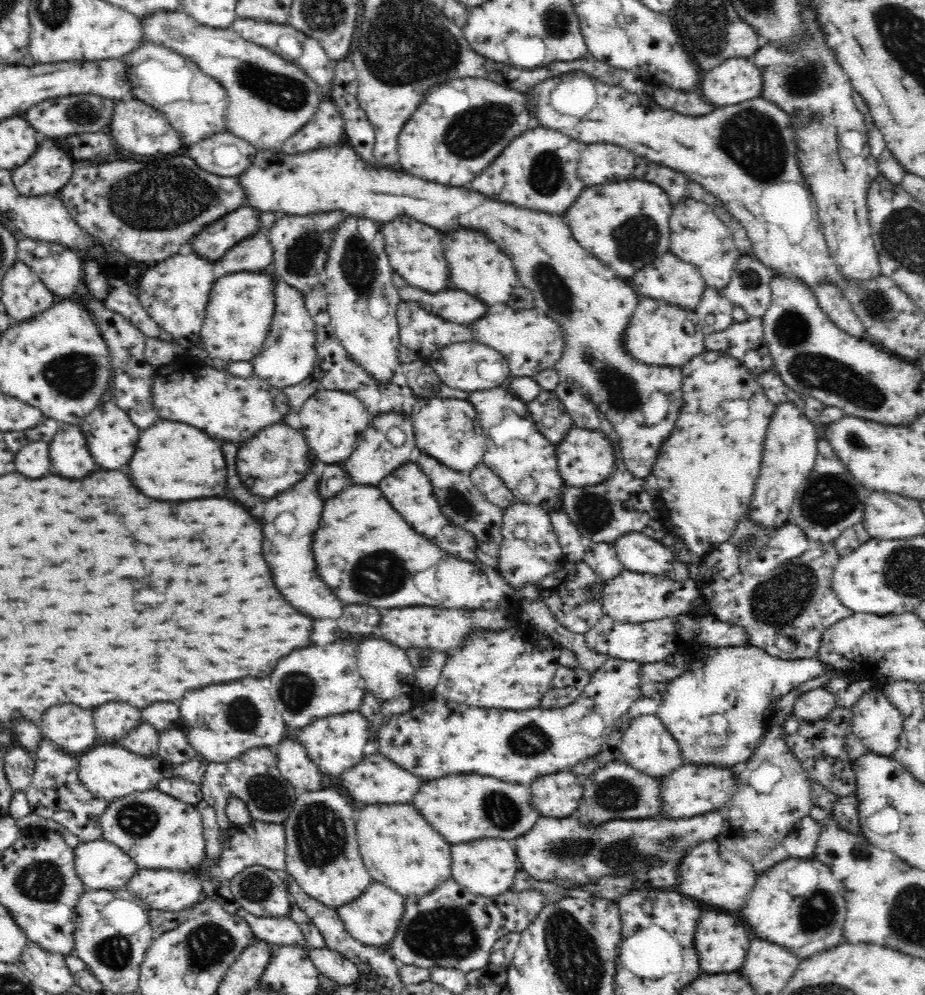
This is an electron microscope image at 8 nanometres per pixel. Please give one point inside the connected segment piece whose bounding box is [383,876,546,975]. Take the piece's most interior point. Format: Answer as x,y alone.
451,927

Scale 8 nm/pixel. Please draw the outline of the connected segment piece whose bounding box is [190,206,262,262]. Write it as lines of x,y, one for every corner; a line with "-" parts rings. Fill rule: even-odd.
244,206
225,214
217,221
211,222
190,241
194,253
210,262
216,262
226,254
229,248
252,236
260,228
259,216
255,208

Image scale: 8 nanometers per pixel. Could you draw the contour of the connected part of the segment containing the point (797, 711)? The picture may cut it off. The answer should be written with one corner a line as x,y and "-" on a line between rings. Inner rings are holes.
823,686
801,693
794,703
793,715
808,723
823,719
836,706
834,698

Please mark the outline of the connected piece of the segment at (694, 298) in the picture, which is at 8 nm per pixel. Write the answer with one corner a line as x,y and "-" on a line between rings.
670,252
657,256
650,264
638,270
630,278
632,278
632,286
635,287
635,291
641,298
665,301
692,312
701,303
704,288
707,287
697,267
692,266
689,262
684,262

